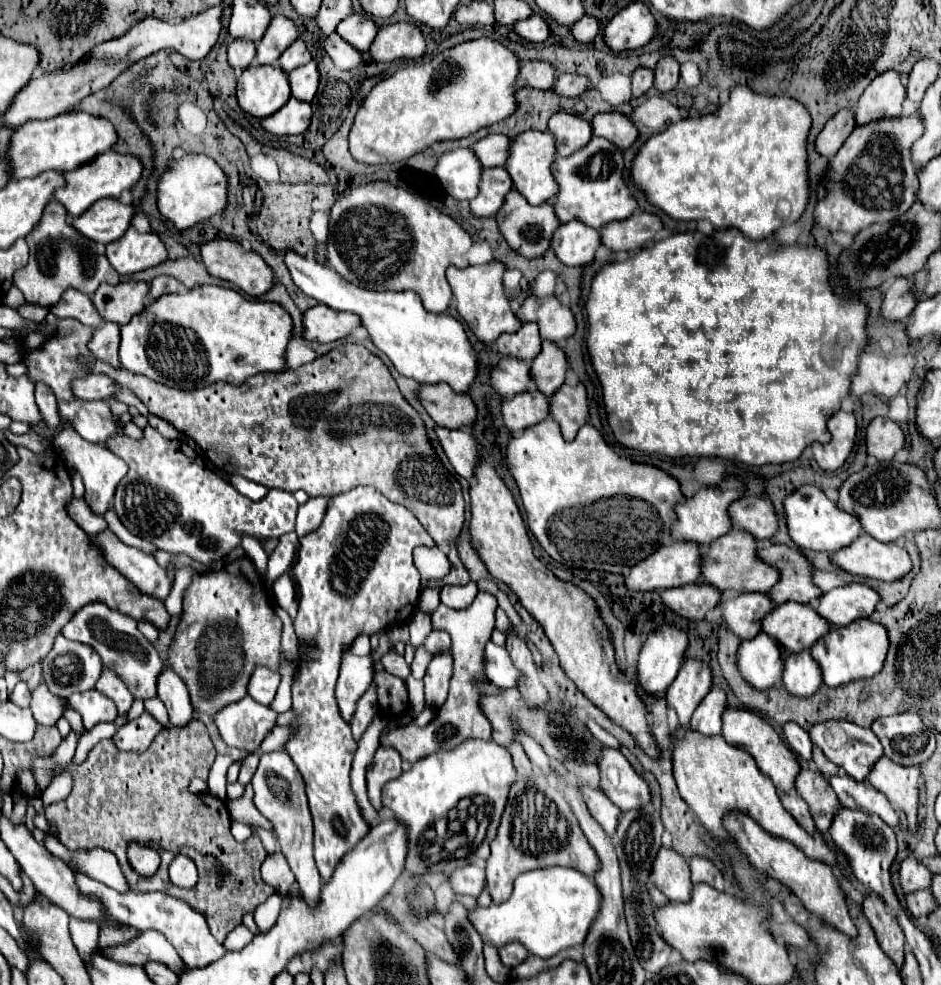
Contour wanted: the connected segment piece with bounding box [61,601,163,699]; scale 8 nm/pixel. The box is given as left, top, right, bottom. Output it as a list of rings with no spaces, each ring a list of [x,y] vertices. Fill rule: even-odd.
[[[95,601],[95,603],[87,603],[79,611],[75,611],[73,617],[69,619],[69,623],[63,627],[61,635],[65,635],[67,639],[73,639],[73,641],[93,645],[103,659],[103,667],[109,665],[109,669],[117,669],[117,673],[121,673],[121,679],[129,685],[129,689],[133,689],[135,699],[137,697],[141,697],[141,699],[155,697],[157,673],[161,673],[163,661],[161,661],[159,653],[155,651],[155,647],[137,629],[137,621],[133,621],[133,617],[117,613],[109,607],[105,607],[101,601]]]

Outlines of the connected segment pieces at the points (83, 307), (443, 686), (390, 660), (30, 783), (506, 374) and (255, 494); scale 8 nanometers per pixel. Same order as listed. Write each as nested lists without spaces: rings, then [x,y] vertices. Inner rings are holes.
[[[67,289],[63,293],[61,301],[51,307],[51,313],[55,313],[61,319],[73,317],[73,319],[77,319],[89,327],[99,327],[99,323],[103,321],[101,315],[97,313],[97,307],[93,305],[91,295],[81,293],[79,289]]]
[[[449,651],[433,653],[427,673],[423,677],[425,683],[425,701],[431,707],[441,707],[445,703],[449,691],[449,677],[453,671],[453,659]]]
[[[389,651],[389,653],[383,657],[383,665],[385,665],[385,669],[387,669],[391,675],[397,675],[397,677],[403,679],[403,681],[407,681],[407,677],[411,675],[411,669],[409,669],[409,665],[405,663],[405,659],[403,659],[401,655],[393,653],[393,651]]]
[[[21,771],[19,777],[17,777],[17,783],[19,783],[19,789],[23,793],[27,793],[29,797],[39,797],[41,795],[41,791],[39,791],[39,787],[37,787],[35,777],[33,777],[31,771]]]
[[[515,357],[501,359],[499,365],[491,373],[491,385],[503,397],[513,397],[521,391],[527,391],[531,383],[533,383],[531,365],[527,361],[515,359]]]
[[[231,475],[229,481],[231,481],[231,485],[233,485],[241,495],[245,495],[245,497],[249,497],[249,499],[253,499],[253,501],[259,501],[259,499],[263,499],[263,497],[269,493],[269,487],[259,485],[259,483],[253,483],[253,481],[249,481],[249,479],[245,479],[245,477],[239,477],[239,475]]]

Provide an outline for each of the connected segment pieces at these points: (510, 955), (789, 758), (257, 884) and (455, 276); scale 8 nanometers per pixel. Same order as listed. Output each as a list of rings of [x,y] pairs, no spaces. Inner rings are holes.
[[[511,941],[511,943],[507,943],[505,947],[499,949],[499,955],[501,955],[501,961],[507,967],[515,967],[515,965],[523,963],[529,957],[529,951],[519,941]]]
[[[727,709],[723,713],[723,737],[729,745],[747,749],[755,757],[759,771],[775,783],[779,793],[791,793],[795,789],[795,779],[801,771],[799,759],[789,749],[789,745],[785,745],[785,741],[775,733],[775,729],[767,725],[759,715],[751,713],[749,709]]]
[[[193,719],[185,727],[161,731],[145,751],[121,751],[113,739],[99,741],[83,763],[69,761],[57,767],[57,773],[71,771],[73,789],[67,799],[51,803],[45,809],[47,821],[57,829],[59,841],[69,849],[103,847],[117,855],[133,891],[163,891],[175,897],[187,893],[173,887],[167,875],[169,863],[183,853],[195,861],[199,881],[189,889],[189,905],[207,917],[209,929],[219,943],[225,941],[245,913],[255,911],[259,903],[275,893],[261,879],[259,867],[267,857],[265,847],[253,835],[237,843],[231,835],[231,818],[226,804],[209,793],[191,793],[189,783],[195,777],[207,781],[215,761],[215,747],[203,721]],[[139,843],[153,847],[161,857],[161,867],[153,877],[137,875],[127,863],[127,845]]]
[[[491,261],[485,265],[469,265],[467,269],[457,267],[447,269],[447,281],[457,299],[457,311],[467,321],[477,339],[481,339],[483,343],[491,343],[501,333],[511,333],[521,327],[521,321],[509,307],[509,299],[503,287],[503,273],[505,265],[501,261]]]

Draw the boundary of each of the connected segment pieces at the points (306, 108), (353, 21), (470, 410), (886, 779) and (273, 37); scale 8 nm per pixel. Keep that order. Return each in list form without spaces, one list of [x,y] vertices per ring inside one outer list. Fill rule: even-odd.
[[[291,97],[277,113],[263,117],[261,125],[273,135],[297,135],[311,123],[311,105],[307,101]]]
[[[353,13],[337,25],[337,33],[361,51],[369,49],[369,45],[373,43],[373,37],[377,35],[377,29],[379,27],[375,25],[375,21],[363,13]]]
[[[423,385],[419,391],[421,403],[437,425],[447,429],[473,427],[477,421],[477,407],[467,393],[453,393],[449,385]]]
[[[881,757],[867,781],[879,789],[893,805],[897,805],[907,817],[907,831],[917,833],[917,807],[919,807],[919,783],[921,767],[903,767],[895,765],[889,757]]]
[[[275,15],[257,43],[257,63],[259,65],[277,65],[281,53],[299,37],[299,29],[293,19],[285,15]]]

